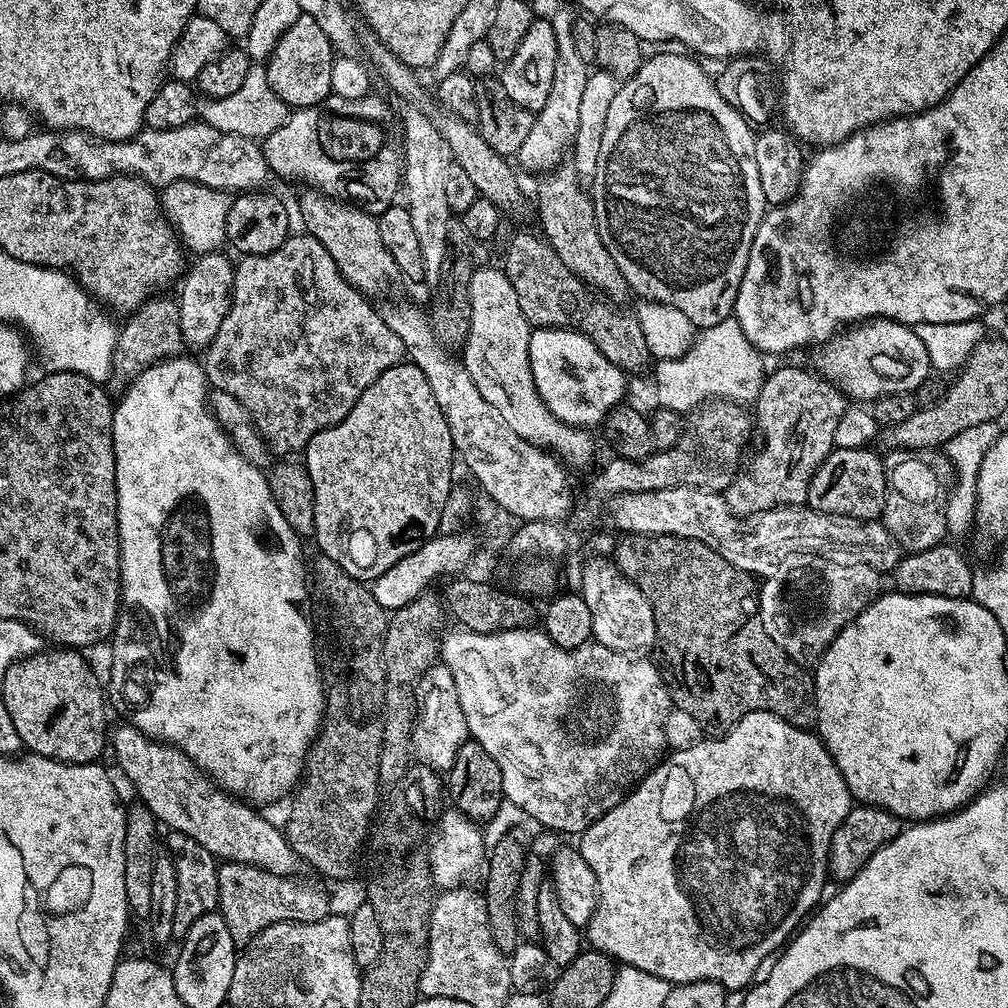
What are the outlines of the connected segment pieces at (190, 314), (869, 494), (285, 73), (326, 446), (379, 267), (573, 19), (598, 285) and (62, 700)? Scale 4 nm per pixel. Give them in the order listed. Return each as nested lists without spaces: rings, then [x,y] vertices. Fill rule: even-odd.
[[[215,250],[205,252],[195,257],[196,261],[183,273],[180,284],[180,325],[182,326],[182,336],[184,343],[189,349],[207,349],[210,342],[214,342],[214,334],[218,334],[218,329],[222,327],[222,318],[232,305],[232,277],[234,275],[233,261],[228,261],[223,256],[223,251]]]
[[[833,447],[810,482],[807,507],[831,516],[845,516],[859,520],[880,520],[888,493],[886,464],[872,453],[871,447],[846,450]]]
[[[301,14],[298,22],[278,38],[278,46],[268,56],[266,71],[268,82],[274,94],[282,98],[289,109],[315,108],[322,104],[327,96],[332,95],[330,86],[330,66],[334,59],[334,47],[330,38],[326,38],[326,30],[318,26],[313,16]]]
[[[411,362],[395,364],[364,391],[362,398],[358,398],[354,410],[350,410],[350,414],[346,414],[346,418],[342,418],[342,422],[314,434],[314,438],[310,438],[308,447],[302,453],[302,463],[308,469],[310,482],[314,486],[314,526],[316,527],[314,543],[320,547],[317,549],[323,555],[330,557],[335,564],[342,566],[342,570],[346,570],[346,574],[350,574],[356,580],[376,581],[379,576],[386,574],[386,570],[390,570],[390,566],[402,562],[402,558],[406,558],[406,554],[414,554],[414,550],[418,550],[427,540],[431,540],[439,533],[442,506],[446,506],[446,498],[454,487],[452,460],[454,464],[450,426],[446,422],[444,412],[438,406],[438,402],[434,402],[434,390],[430,390],[430,382],[426,382],[426,374],[422,374],[422,370],[418,370],[418,366]]]
[[[311,186],[303,189],[296,208],[300,211],[300,220],[304,223],[303,231],[314,237],[334,258],[340,273],[349,284],[359,288],[365,294],[380,292],[388,284],[388,276],[400,276],[398,266],[384,246],[378,234],[378,219],[373,213],[346,200],[337,200],[335,196],[323,195],[318,188]]]
[[[560,4],[550,13],[554,26],[554,42],[558,42],[558,58],[554,58],[554,78],[550,82],[550,95],[546,98],[546,106],[535,113],[530,126],[530,134],[526,134],[526,142],[522,142],[518,153],[518,161],[524,168],[529,168],[535,174],[547,173],[553,169],[571,145],[578,130],[578,105],[582,102],[582,93],[586,87],[590,66],[582,62],[574,47],[574,26],[578,19],[575,7]]]
[[[562,167],[539,177],[540,185],[536,188],[536,208],[540,211],[539,231],[554,250],[554,254],[558,254],[565,266],[579,280],[584,281],[587,287],[603,294],[607,299],[624,302],[630,296],[630,289],[622,270],[618,270],[618,262],[614,262],[610,250],[606,250],[602,234],[598,234],[591,195],[586,191],[574,167]]]
[[[46,650],[34,656],[12,664],[6,670],[6,678],[2,682],[4,696],[2,703],[10,710],[10,718],[18,729],[18,738],[22,738],[24,748],[29,753],[45,756],[51,760],[62,760],[65,764],[90,764],[99,761],[100,751],[106,748],[106,732],[104,736],[104,704],[106,692],[96,681],[94,673],[88,669],[81,653],[76,650]]]

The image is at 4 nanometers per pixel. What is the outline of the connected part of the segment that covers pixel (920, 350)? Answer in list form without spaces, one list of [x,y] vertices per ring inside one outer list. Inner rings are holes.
[[[877,318],[861,323],[847,332],[850,333],[846,336],[839,335],[819,349],[820,357],[817,358],[815,367],[819,375],[825,380],[831,380],[853,401],[871,402],[886,394],[913,393],[917,387],[929,379],[927,376],[930,376],[932,372],[932,363],[926,354],[926,346],[922,346],[922,338],[918,338],[918,334],[909,325],[900,324],[897,320]]]

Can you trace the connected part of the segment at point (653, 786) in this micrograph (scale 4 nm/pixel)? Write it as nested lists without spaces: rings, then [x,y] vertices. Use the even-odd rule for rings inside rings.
[[[751,712],[725,732],[728,733],[717,740],[702,738],[694,746],[675,749],[671,753],[672,757],[669,760],[661,759],[629,792],[628,797],[614,806],[614,810],[602,814],[598,822],[594,822],[578,836],[580,853],[582,858],[586,858],[586,866],[594,870],[600,895],[594,918],[586,929],[587,943],[589,940],[588,944],[593,949],[604,952],[621,965],[646,970],[646,974],[654,974],[673,986],[699,980],[715,980],[726,990],[747,989],[757,979],[756,971],[765,967],[764,959],[772,951],[775,953],[783,949],[793,933],[809,919],[810,913],[820,904],[822,886],[829,875],[828,851],[834,838],[834,830],[842,826],[846,814],[854,807],[850,790],[834,758],[815,731],[795,728],[773,712]]]

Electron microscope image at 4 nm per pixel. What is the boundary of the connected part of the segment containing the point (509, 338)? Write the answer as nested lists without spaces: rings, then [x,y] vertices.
[[[492,267],[480,268],[474,278],[470,278],[470,330],[462,345],[462,359],[466,370],[470,370],[474,386],[478,386],[478,394],[482,394],[482,398],[486,398],[490,406],[494,406],[502,422],[506,422],[506,426],[510,426],[510,430],[514,430],[518,438],[526,438],[526,442],[530,442],[535,448],[543,448],[555,454],[565,465],[588,464],[592,460],[593,433],[563,424],[545,407],[534,386],[534,374],[530,366],[530,338],[534,329],[522,314],[522,306],[518,306],[514,286],[510,286],[506,274],[499,267]]]

